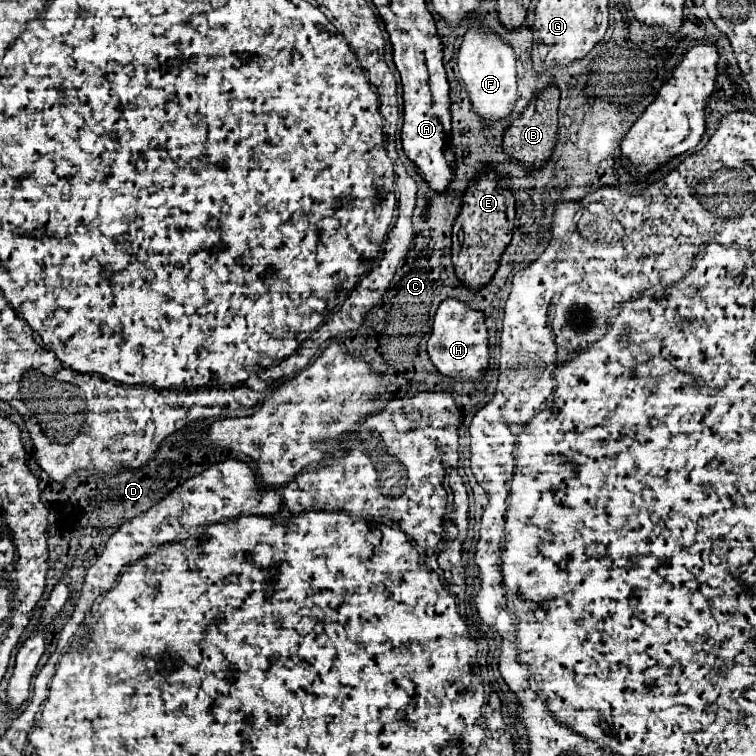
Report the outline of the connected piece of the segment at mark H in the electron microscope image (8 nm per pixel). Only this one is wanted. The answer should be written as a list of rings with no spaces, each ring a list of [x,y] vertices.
[[[458,298],[442,300],[428,338],[428,356],[432,364],[446,376],[460,376],[464,380],[480,378],[488,366],[488,330],[484,312],[468,306]]]

